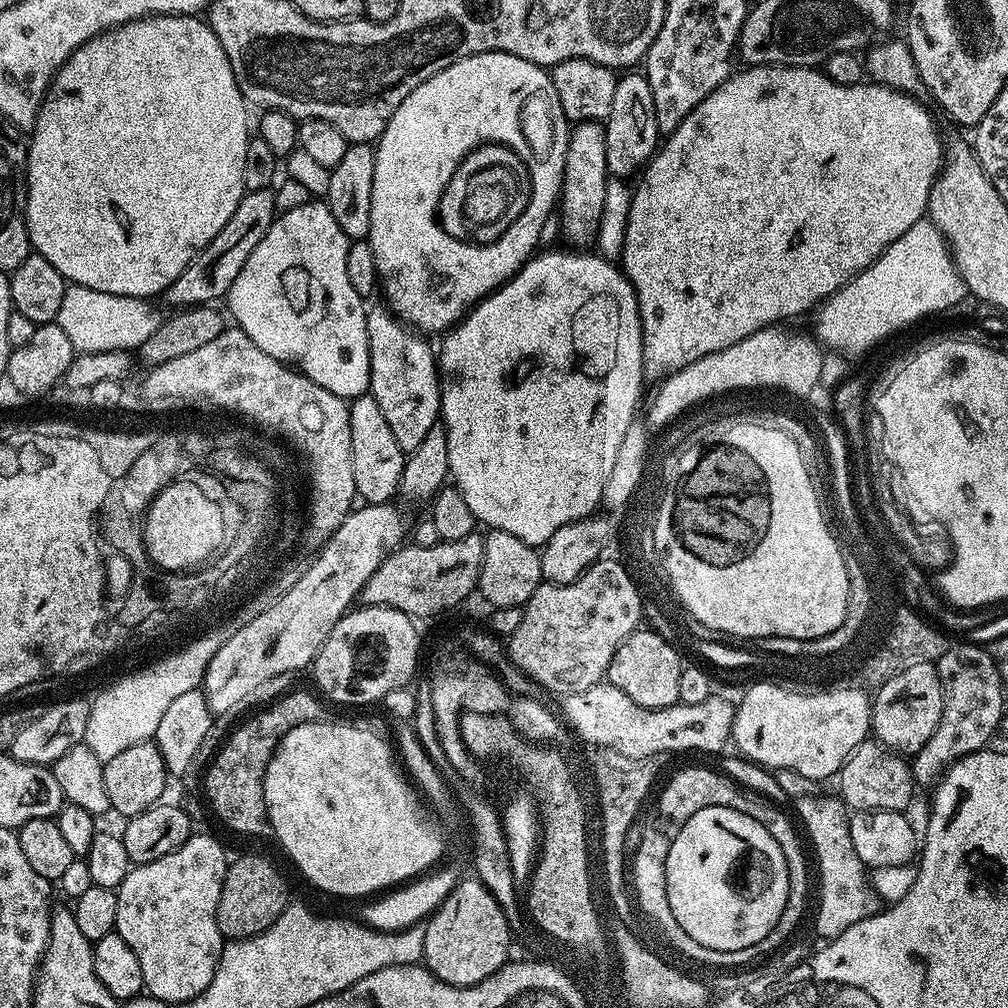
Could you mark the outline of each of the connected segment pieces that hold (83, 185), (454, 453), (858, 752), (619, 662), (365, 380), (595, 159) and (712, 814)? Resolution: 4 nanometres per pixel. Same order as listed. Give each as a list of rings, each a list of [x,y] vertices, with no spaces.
[[[150,16],[131,20],[129,24],[120,24],[78,46],[53,76],[36,115],[36,123],[30,129],[26,223],[31,247],[72,284],[119,296],[159,297],[172,285],[174,278],[182,274],[182,270],[191,266],[218,230],[230,222],[230,214],[238,210],[238,202],[244,197],[242,162],[246,159],[246,146],[250,139],[244,97],[245,93],[234,78],[230,58],[226,58],[226,50],[222,50],[222,42],[218,42],[214,30],[196,16]]]
[[[588,250],[568,251],[572,252],[541,251],[533,255],[504,285],[468,309],[464,319],[448,329],[440,348],[438,344],[438,370],[442,375],[440,415],[445,426],[451,479],[481,525],[489,524],[489,529],[514,534],[514,538],[522,538],[522,542],[533,546],[544,545],[554,538],[557,530],[562,530],[562,526],[585,519],[601,507],[604,487],[610,478],[610,470],[614,470],[614,458],[618,458],[618,446],[622,446],[626,430],[637,419],[640,383],[646,380],[642,322],[631,282],[613,261],[605,260],[599,254],[588,253]]]
[[[869,738],[862,741],[857,748],[848,755],[848,760],[844,763],[838,773],[840,780],[840,792],[845,805],[849,809],[859,810],[861,812],[873,812],[874,810],[890,810],[891,812],[904,812],[907,804],[912,800],[912,788],[914,781],[912,779],[912,766],[905,757],[885,748],[879,740]]]
[[[637,630],[618,646],[614,658],[608,667],[607,683],[622,690],[626,697],[632,698],[638,706],[648,709],[670,707],[679,704],[678,674],[682,667],[682,659],[676,648],[668,640],[663,640],[656,630]]]
[[[308,203],[312,204],[300,204],[277,215],[270,230],[266,230],[266,238],[254,246],[254,254],[246,258],[246,266],[242,266],[238,278],[234,278],[226,297],[226,312],[231,319],[232,316],[236,319],[233,320],[235,327],[241,328],[258,350],[266,350],[270,358],[281,360],[318,382],[318,386],[330,390],[330,394],[351,402],[365,395],[372,386],[366,330],[368,313],[365,301],[358,290],[350,286],[346,274],[348,236],[342,234],[342,226],[338,226],[334,214],[330,214],[327,203]]]
[[[595,120],[577,123],[571,129],[566,158],[564,185],[560,187],[558,216],[564,219],[564,236],[572,246],[588,246],[595,241],[602,218],[602,202],[606,202],[606,186],[610,173],[606,166],[604,124]]]
[[[708,806],[699,810],[675,830],[665,870],[670,906],[675,908],[678,922],[684,924],[685,930],[704,947],[742,948],[754,946],[758,940],[766,938],[774,930],[788,896],[786,858],[770,830],[766,830],[762,822],[754,822],[754,818],[726,806]]]

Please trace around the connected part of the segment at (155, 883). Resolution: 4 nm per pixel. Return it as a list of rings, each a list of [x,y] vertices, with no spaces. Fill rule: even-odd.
[[[193,834],[186,843],[178,846],[178,850],[149,864],[129,867],[126,878],[120,883],[116,894],[118,922],[115,932],[124,939],[126,946],[130,946],[130,950],[134,950],[138,966],[142,966],[144,992],[155,1000],[170,1006],[184,1006],[188,1000],[198,998],[210,986],[220,951],[226,943],[218,930],[216,911],[229,863],[230,856],[224,853],[223,846],[214,837]]]

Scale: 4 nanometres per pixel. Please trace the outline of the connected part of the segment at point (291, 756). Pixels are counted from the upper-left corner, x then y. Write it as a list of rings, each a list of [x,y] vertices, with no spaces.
[[[319,723],[294,726],[290,734],[283,736],[280,745],[276,747],[275,754],[270,758],[268,773],[264,776],[264,797],[268,806],[268,820],[272,823],[274,837],[276,836],[277,842],[284,847],[285,854],[296,863],[297,870],[314,887],[321,888],[322,891],[329,892],[332,896],[366,896],[365,898],[368,898],[373,894],[395,889],[427,873],[433,866],[439,865],[440,855],[444,852],[444,840],[440,837],[439,830],[424,817],[424,812],[420,809],[421,797],[414,791],[413,785],[404,776],[405,781],[400,777],[400,772],[396,769],[395,762],[392,761],[392,752],[388,749],[387,742],[378,733],[371,732],[368,728],[355,728],[352,724]]]

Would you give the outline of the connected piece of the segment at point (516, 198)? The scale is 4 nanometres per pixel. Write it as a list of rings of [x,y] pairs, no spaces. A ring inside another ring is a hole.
[[[501,144],[480,145],[475,152],[465,157],[451,176],[451,182],[447,184],[439,202],[437,219],[452,237],[466,235],[468,224],[483,226],[483,232],[489,236],[497,235],[500,228],[492,223],[501,218],[502,223],[509,224],[525,209],[527,169],[519,155],[510,149]]]

